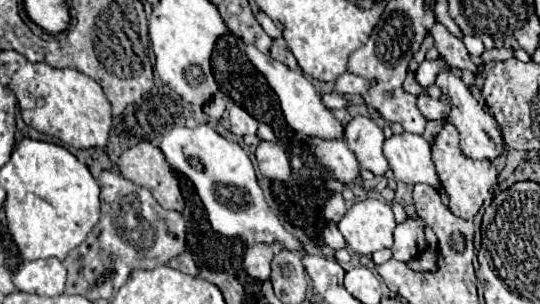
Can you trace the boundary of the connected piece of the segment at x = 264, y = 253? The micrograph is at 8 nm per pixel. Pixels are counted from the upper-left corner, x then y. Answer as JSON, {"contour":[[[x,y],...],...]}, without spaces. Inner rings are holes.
{"contour":[[[255,245],[249,247],[245,251],[245,259],[243,259],[243,267],[245,271],[261,281],[267,281],[271,275],[271,259],[273,259],[273,251],[267,245]]]}

